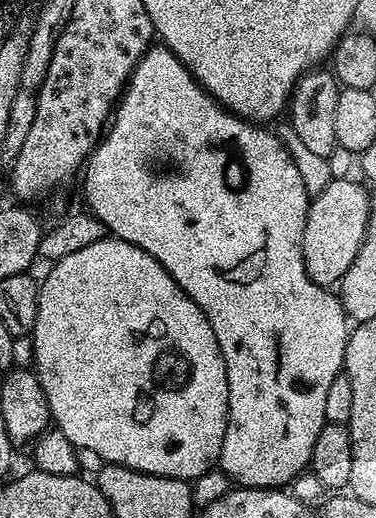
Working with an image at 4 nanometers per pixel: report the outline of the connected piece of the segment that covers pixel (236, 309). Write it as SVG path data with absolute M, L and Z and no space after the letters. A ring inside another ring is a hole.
M153 46L145 52L132 71L128 86L110 117L106 131L82 169L83 176L84 200L89 204L87 207L91 215L98 217L115 239L125 240L146 250L146 254L158 261L174 278L174 282L178 282L178 286L182 286L187 296L204 311L214 330L214 338L218 338L228 379L228 425L218 461L219 471L233 485L242 488L284 488L291 485L292 479L312 463L314 442L318 442L318 434L326 423L326 390L330 390L330 382L341 375L344 367L350 320L339 295L321 284L315 284L306 274L302 258L302 234L306 230L310 195L303 185L302 174L298 172L294 158L288 153L283 141L271 127L243 120L241 116L229 112L193 78L191 70L169 48Z

